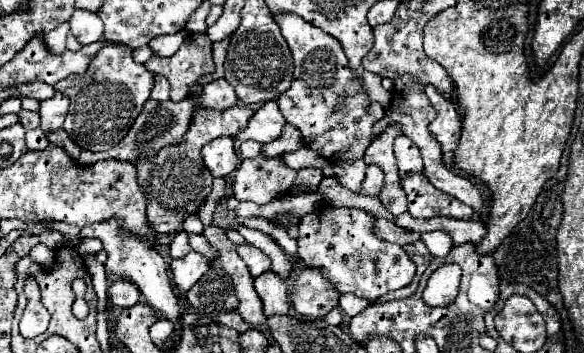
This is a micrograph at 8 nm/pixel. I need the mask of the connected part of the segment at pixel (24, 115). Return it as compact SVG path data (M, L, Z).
M21 110L17 116L19 116L19 122L23 124L25 130L31 130L31 128L37 128L37 126L39 126L39 114L37 114L37 112Z

